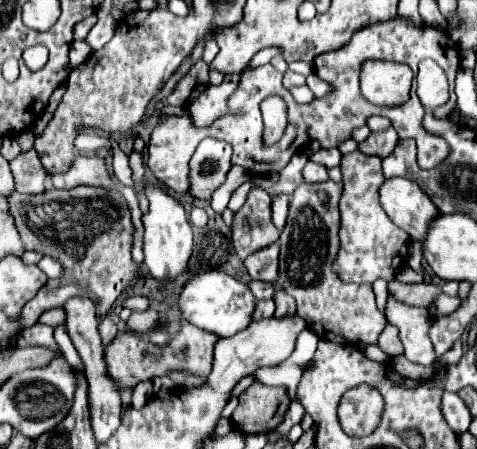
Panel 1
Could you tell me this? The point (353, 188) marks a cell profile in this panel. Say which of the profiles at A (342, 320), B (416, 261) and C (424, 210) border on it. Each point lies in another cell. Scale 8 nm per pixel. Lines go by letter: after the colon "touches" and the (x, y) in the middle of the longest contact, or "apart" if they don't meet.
A: touches (339, 246)
B: touches (407, 251)
C: touches (388, 214)

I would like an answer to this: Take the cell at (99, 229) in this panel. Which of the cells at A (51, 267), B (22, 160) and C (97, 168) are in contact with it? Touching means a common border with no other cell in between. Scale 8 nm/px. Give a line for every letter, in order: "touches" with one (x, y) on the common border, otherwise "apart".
A: touches (60, 263)
B: touches (30, 194)
C: touches (84, 184)

